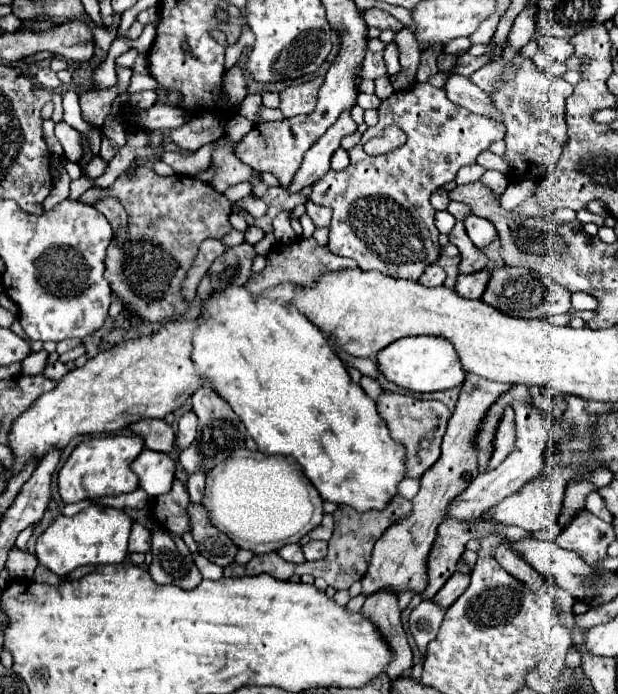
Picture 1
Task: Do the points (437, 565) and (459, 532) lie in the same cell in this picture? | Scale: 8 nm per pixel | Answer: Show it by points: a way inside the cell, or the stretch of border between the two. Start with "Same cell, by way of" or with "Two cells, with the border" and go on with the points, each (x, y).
Same cell, by way of (448, 550)

